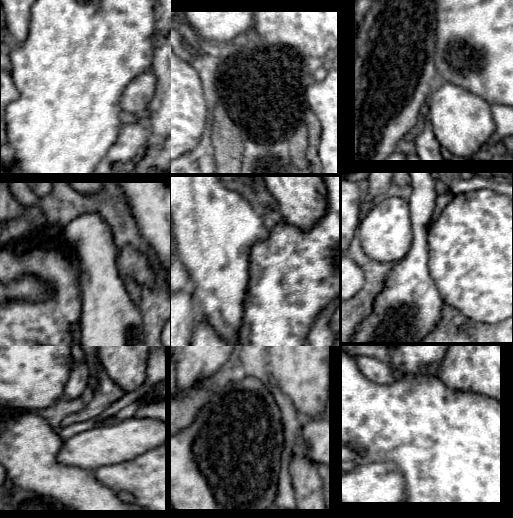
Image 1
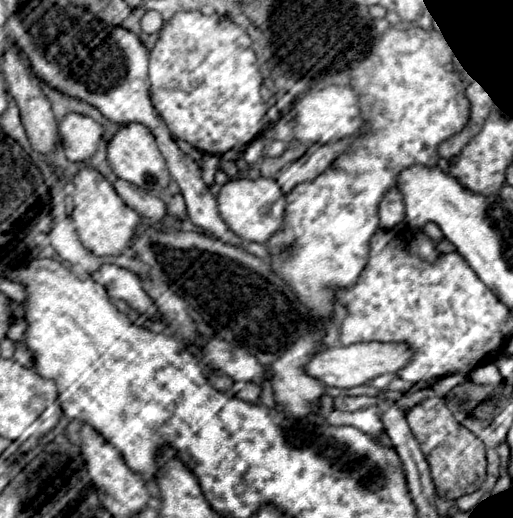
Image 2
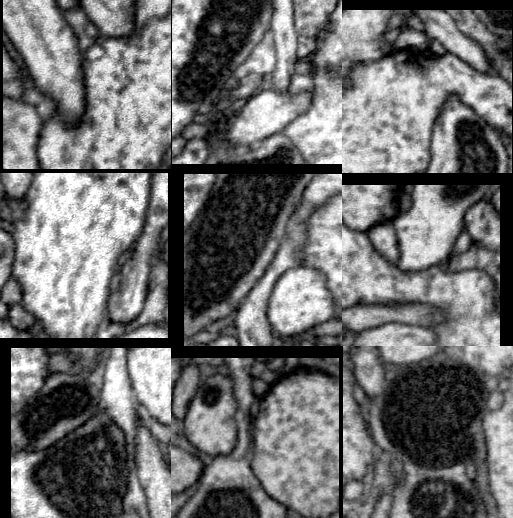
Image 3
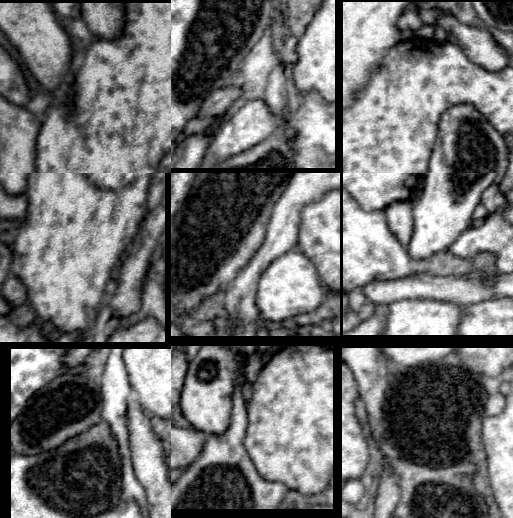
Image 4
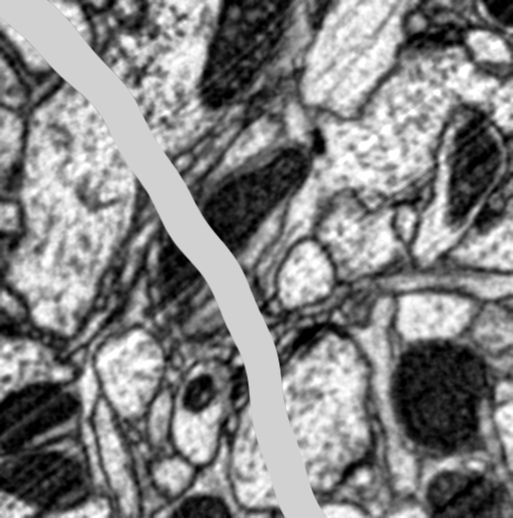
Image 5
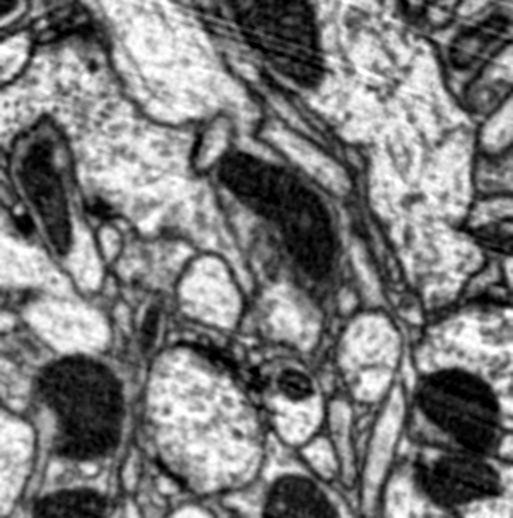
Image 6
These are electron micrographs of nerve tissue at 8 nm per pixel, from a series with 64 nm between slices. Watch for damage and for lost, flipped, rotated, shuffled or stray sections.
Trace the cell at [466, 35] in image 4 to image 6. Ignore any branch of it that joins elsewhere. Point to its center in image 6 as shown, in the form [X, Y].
[10, 57]

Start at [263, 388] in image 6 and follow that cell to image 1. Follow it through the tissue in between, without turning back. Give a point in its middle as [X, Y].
[386, 233]

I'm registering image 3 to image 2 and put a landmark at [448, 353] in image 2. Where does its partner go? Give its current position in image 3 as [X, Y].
[364, 84]

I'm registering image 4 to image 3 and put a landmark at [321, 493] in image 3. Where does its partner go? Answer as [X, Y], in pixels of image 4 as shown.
[315, 470]

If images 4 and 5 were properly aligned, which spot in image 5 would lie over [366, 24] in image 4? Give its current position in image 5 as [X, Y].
[369, 25]

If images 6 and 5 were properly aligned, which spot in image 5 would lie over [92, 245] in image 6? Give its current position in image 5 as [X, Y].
[421, 232]

